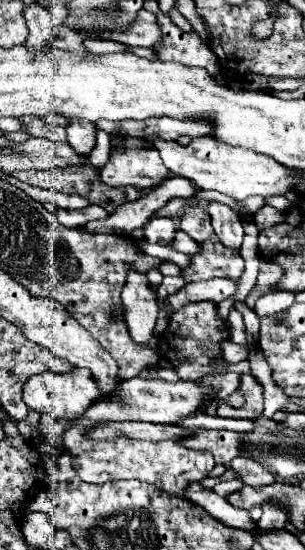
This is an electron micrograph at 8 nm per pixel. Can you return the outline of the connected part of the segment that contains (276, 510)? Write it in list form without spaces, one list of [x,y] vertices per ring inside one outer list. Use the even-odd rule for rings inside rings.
[[[271,502],[271,506],[263,506],[263,516],[257,522],[257,526],[261,532],[265,532],[267,528],[283,528],[285,522],[287,522],[285,508],[281,504],[275,506],[275,502]]]

